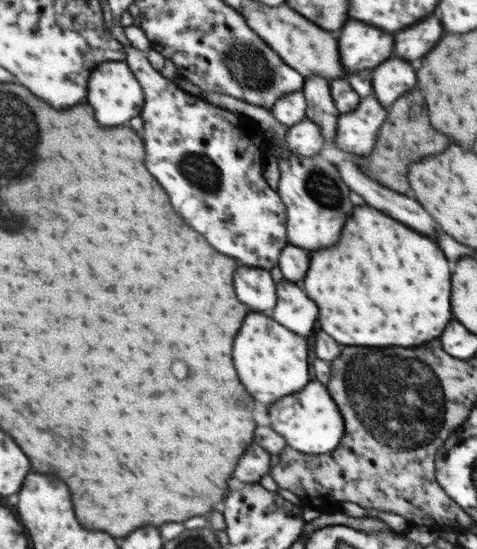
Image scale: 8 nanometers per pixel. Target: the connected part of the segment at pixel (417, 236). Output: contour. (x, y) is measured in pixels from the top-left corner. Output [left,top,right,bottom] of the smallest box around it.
[304,206,454,348]

